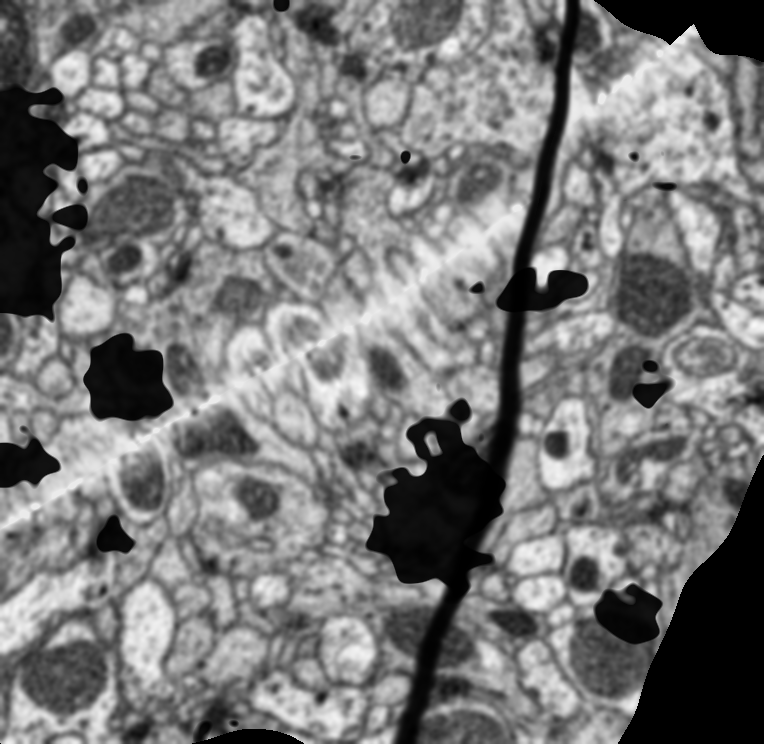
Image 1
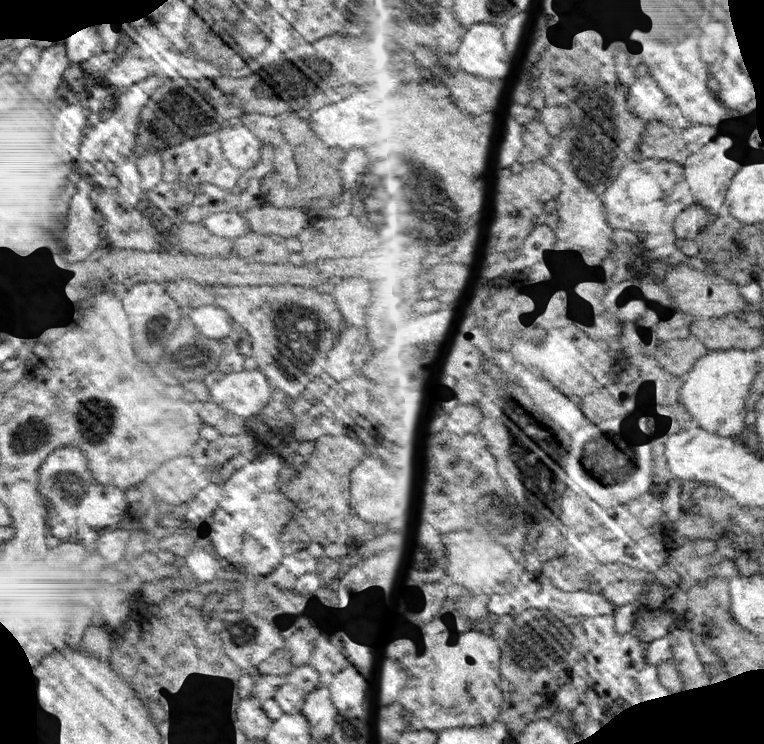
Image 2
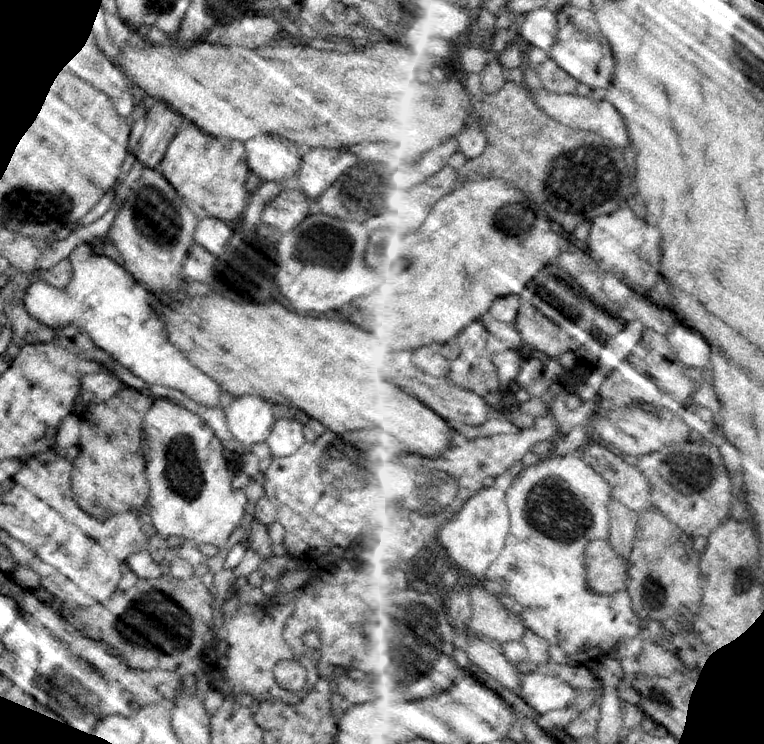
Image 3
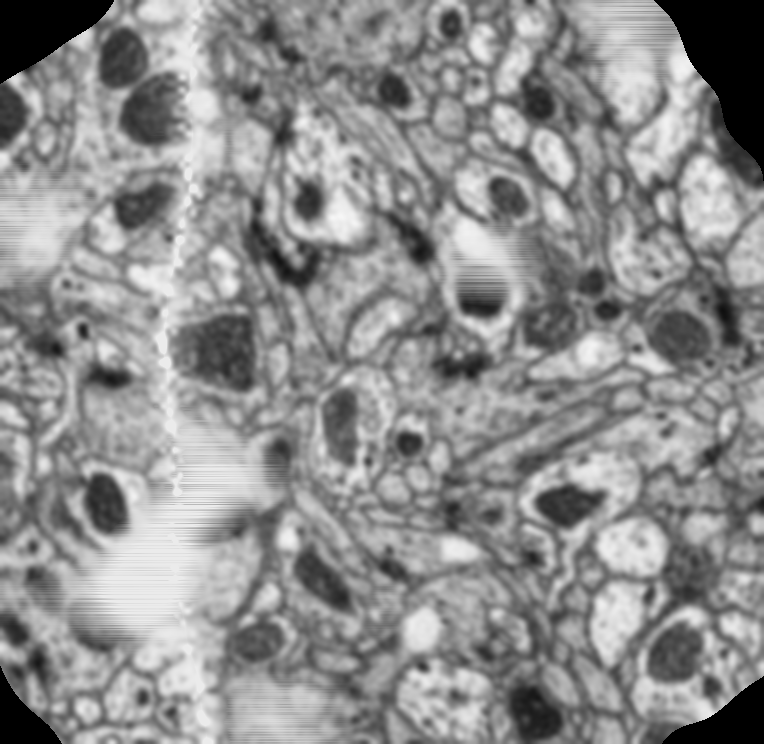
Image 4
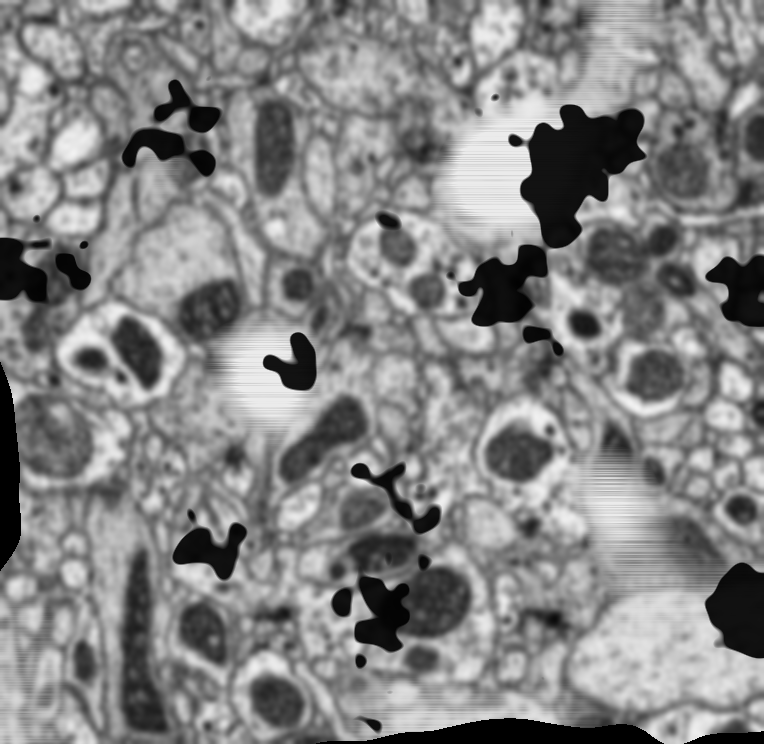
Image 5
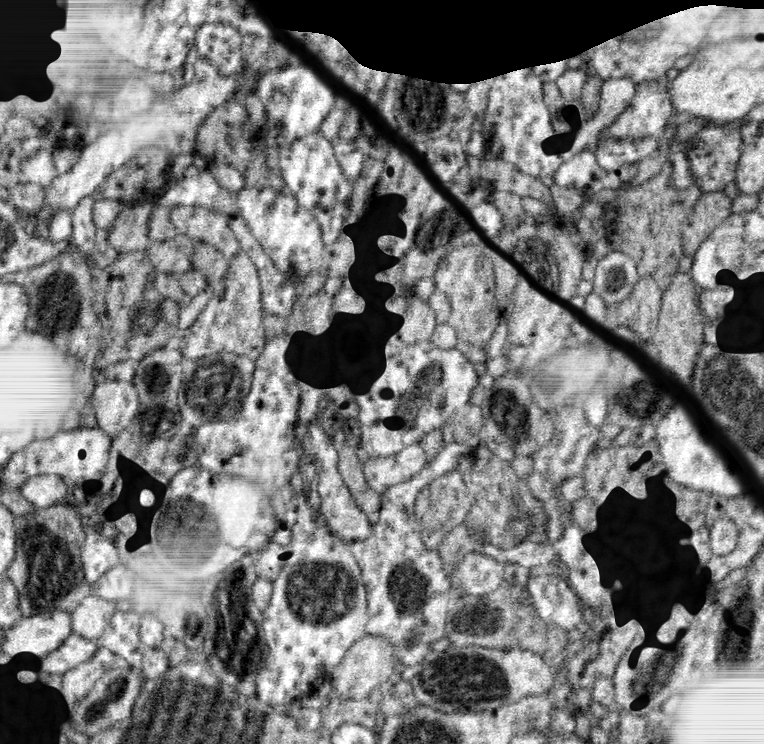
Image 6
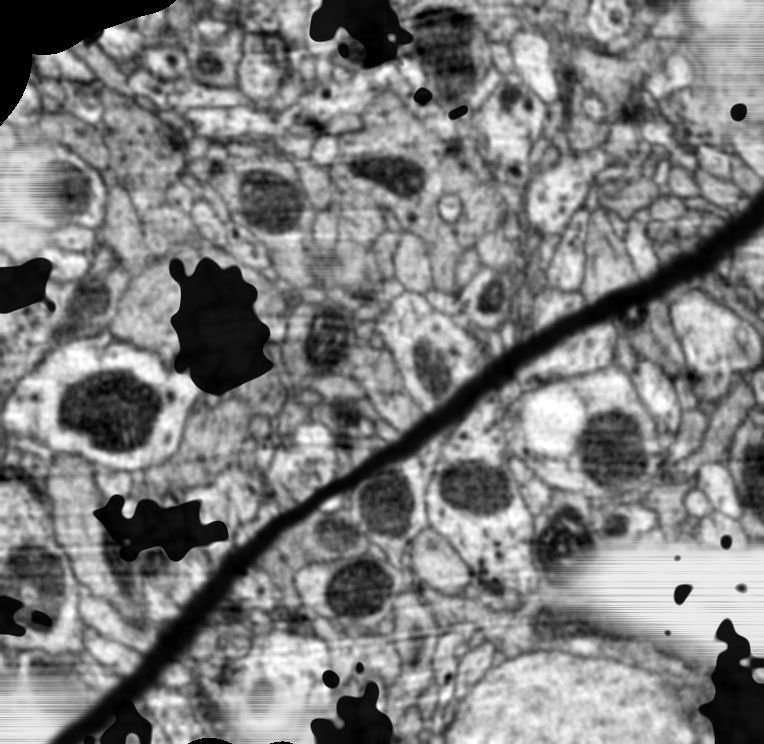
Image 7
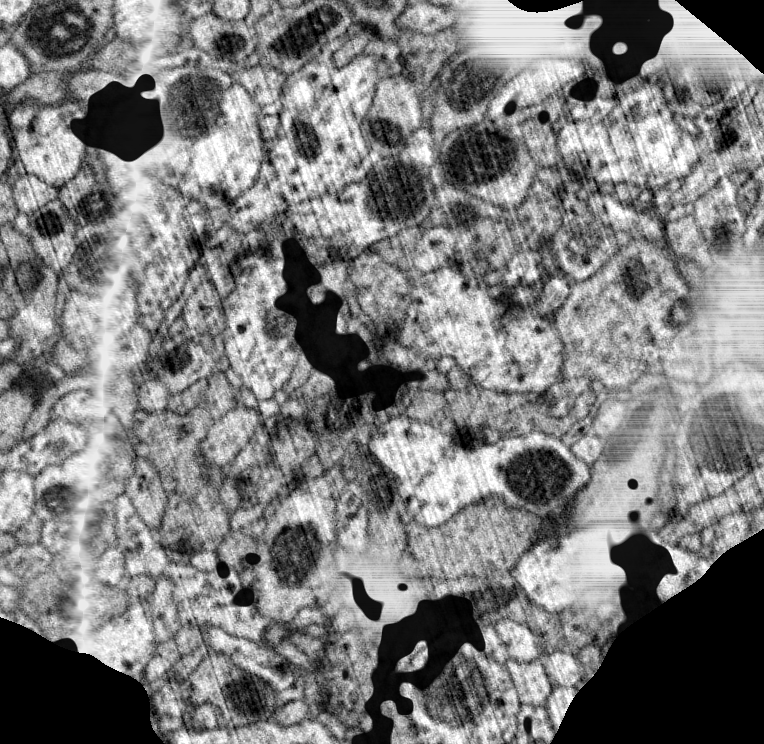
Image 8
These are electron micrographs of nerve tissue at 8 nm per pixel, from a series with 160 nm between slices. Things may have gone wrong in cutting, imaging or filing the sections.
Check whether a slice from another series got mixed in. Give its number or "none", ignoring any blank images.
3

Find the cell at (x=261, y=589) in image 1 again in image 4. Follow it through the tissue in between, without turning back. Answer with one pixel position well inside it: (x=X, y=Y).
(x=513, y=628)

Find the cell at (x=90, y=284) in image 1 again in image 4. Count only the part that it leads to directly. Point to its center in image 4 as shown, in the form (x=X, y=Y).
(x=593, y=352)

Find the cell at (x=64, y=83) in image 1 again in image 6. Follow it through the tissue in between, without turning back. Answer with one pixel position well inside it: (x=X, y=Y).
(x=76, y=650)

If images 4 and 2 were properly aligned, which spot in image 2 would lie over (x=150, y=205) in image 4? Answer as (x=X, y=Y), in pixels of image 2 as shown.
(x=158, y=362)

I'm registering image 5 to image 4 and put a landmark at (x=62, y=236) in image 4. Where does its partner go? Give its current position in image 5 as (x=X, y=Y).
(x=262, y=583)

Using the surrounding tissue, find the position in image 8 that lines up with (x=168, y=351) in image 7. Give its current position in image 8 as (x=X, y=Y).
(x=482, y=501)

